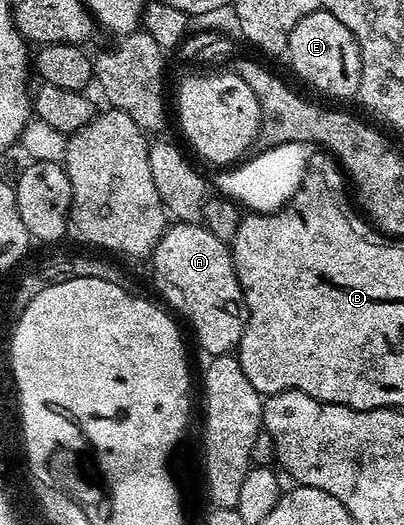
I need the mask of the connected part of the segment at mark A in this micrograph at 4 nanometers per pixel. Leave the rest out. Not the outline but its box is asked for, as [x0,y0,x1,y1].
[151,223,249,356]

